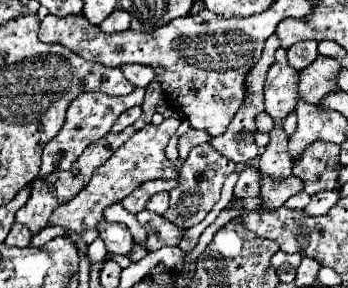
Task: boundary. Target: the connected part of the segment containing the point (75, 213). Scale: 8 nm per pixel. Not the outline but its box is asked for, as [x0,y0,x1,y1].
[50,118,180,244]

